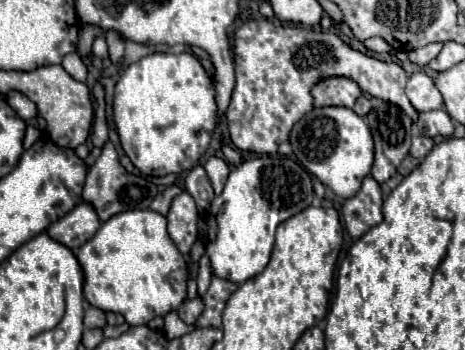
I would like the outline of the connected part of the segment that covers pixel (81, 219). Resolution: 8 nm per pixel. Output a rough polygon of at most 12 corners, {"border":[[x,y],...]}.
{"border":[[80,202],[46,232],[76,252],[94,236],[100,220]]}

